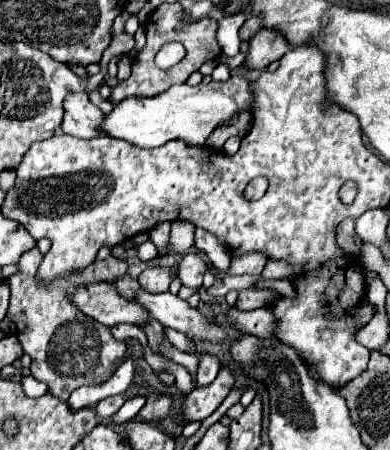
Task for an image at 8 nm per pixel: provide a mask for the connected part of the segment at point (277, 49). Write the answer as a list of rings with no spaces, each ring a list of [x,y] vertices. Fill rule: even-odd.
[[[260,29],[250,39],[250,51],[246,57],[246,65],[252,69],[264,69],[272,61],[278,61],[284,53],[288,53],[292,45],[288,43],[286,35],[274,29]]]

